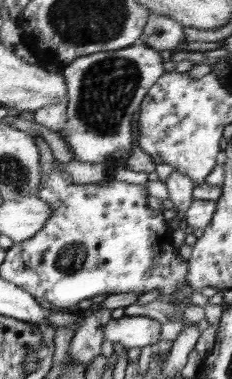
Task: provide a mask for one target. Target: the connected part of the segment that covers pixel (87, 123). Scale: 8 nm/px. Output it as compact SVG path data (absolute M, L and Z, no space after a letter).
M139 42L122 50L100 51L77 58L69 65L61 66L61 72L67 80L68 122L64 129L58 131L58 134L69 145L74 160L115 167L117 163L122 161L115 161L112 154L119 150L129 152L133 149L135 133L133 133L131 119L137 113L139 103L144 101L148 91L156 85L155 81L159 81L165 74L163 59L161 59L159 51Z

